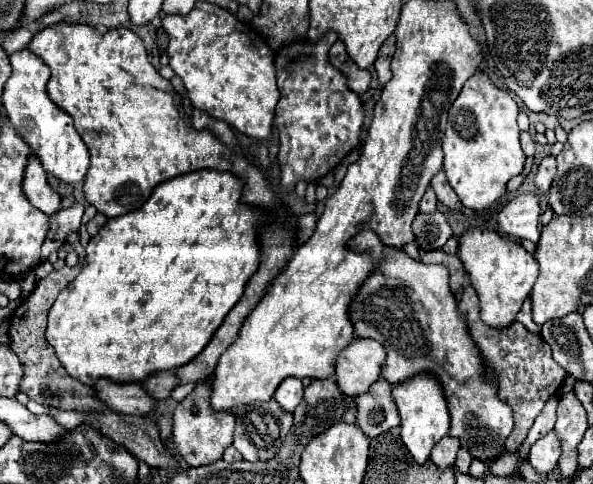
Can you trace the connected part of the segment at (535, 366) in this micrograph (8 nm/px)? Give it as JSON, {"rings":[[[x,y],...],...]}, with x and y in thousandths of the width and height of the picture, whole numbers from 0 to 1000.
{"rings":[[[793,589],[782,593],[772,638],[786,659],[789,688],[806,717],[809,738],[816,742],[816,779],[840,795],[840,824],[853,837],[863,837],[867,886],[850,907],[850,928],[857,936],[867,936],[890,899],[921,829],[944,804],[958,771],[934,746],[927,713],[907,688],[894,688],[880,667],[863,667],[857,680],[823,680],[820,671],[813,671],[806,655],[806,610]]]}

